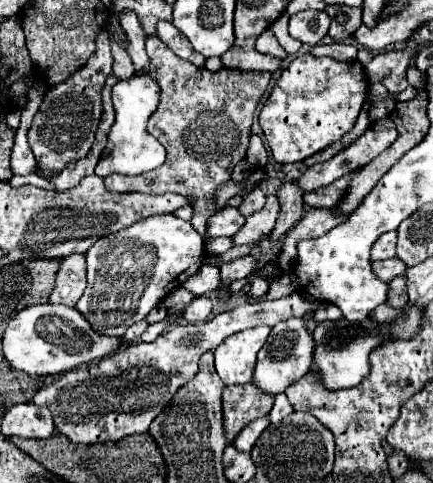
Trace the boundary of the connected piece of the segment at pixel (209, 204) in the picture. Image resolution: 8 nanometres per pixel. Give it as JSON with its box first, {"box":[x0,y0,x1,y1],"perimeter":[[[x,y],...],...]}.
{"box":[104,37,272,241],"perimeter":[[[158,37],[146,39],[146,53],[150,57],[150,77],[158,81],[162,89],[160,105],[148,121],[150,135],[154,135],[168,151],[162,167],[128,177],[116,175],[104,179],[104,185],[112,193],[180,193],[194,199],[194,229],[210,241],[204,227],[210,215],[216,213],[214,191],[228,181],[228,167],[238,165],[244,159],[244,149],[248,149],[250,127],[254,121],[254,111],[268,89],[272,75],[268,71],[242,71],[226,69],[212,73],[208,69],[198,69],[190,61],[174,55]]]}

